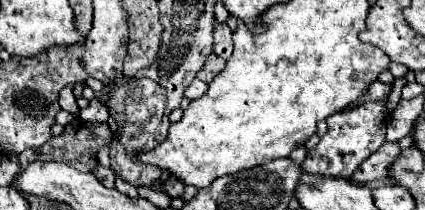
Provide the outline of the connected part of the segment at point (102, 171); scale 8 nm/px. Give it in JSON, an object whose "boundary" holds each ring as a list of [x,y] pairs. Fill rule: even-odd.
{"boundary":[[[97,164],[97,168],[93,170],[93,176],[107,188],[115,188],[115,172],[111,168],[103,168],[101,164]]]}

